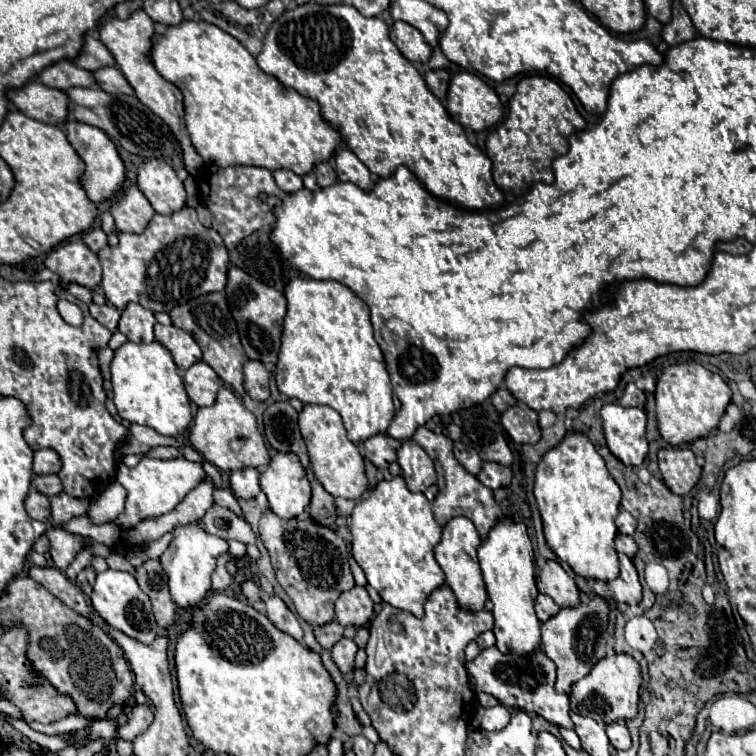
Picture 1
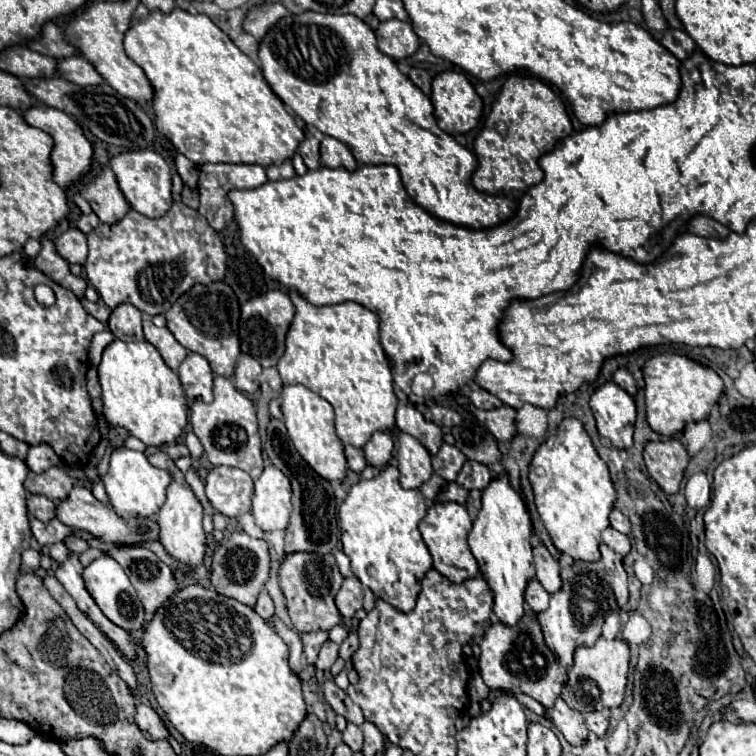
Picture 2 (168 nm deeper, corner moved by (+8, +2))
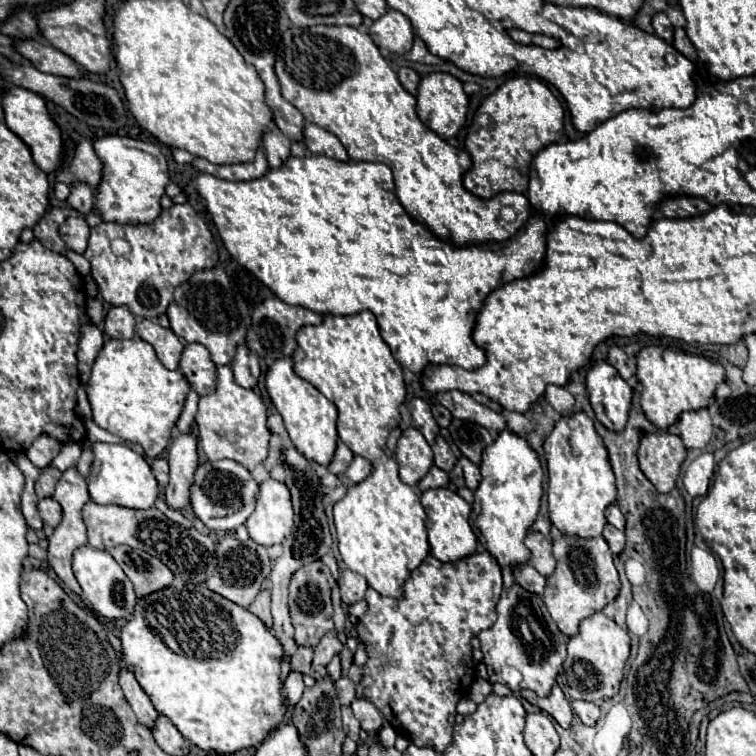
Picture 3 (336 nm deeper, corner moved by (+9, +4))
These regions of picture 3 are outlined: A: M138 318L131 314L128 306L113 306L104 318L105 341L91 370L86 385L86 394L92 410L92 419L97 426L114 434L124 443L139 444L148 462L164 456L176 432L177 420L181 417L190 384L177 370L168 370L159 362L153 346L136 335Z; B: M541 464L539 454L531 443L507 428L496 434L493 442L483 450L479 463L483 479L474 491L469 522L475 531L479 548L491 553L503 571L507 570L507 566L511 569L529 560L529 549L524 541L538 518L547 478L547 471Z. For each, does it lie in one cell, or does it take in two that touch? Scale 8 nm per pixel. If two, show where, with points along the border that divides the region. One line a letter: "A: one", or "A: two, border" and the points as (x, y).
A: two, border (135, 335), (129, 338), (105, 338)
B: one

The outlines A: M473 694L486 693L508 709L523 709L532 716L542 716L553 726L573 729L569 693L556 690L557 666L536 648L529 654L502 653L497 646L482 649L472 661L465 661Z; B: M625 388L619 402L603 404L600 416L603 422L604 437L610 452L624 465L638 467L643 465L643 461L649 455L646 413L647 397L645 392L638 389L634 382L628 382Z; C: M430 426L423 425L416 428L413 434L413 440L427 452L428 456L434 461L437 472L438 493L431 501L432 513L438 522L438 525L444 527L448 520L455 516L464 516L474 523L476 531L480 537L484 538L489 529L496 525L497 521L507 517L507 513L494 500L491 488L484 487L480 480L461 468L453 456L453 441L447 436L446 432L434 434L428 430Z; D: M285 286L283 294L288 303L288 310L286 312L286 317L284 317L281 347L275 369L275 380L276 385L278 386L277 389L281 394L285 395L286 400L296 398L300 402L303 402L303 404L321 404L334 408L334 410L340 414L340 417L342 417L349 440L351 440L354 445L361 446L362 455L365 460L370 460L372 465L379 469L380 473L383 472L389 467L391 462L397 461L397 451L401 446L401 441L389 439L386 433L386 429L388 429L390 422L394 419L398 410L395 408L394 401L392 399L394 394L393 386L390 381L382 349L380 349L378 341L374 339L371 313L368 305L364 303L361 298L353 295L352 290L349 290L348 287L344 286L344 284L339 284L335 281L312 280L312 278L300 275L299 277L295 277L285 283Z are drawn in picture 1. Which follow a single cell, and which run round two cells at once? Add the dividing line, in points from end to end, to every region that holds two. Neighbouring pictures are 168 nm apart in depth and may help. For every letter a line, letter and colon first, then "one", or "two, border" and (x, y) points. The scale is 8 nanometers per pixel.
A: one
B: two, border (618, 403), (625, 406), (645, 408)
C: one
D: two, border (385, 433), (376, 433), (370, 436), (361, 446)

